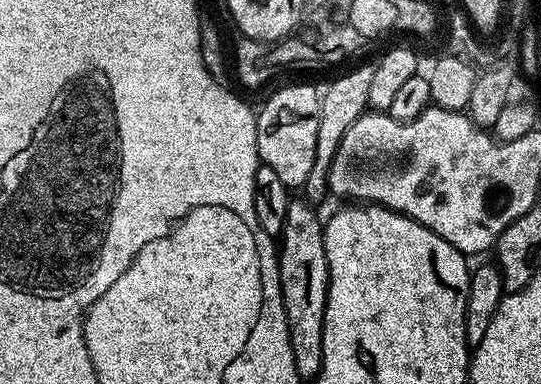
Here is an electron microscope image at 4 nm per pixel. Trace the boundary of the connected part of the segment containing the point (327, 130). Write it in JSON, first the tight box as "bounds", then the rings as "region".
{"bounds":[303,64,374,202],"region":[[[361,64],[342,76],[337,76],[325,92],[320,93],[321,105],[319,106],[319,138],[315,138],[315,166],[311,166],[311,174],[307,174],[307,182],[303,185],[303,196],[306,201],[318,202],[329,192],[329,171],[331,162],[335,158],[335,150],[339,150],[339,142],[343,142],[343,134],[355,126],[355,122],[365,115],[369,108],[369,95],[371,94],[371,78],[374,65]]]}

